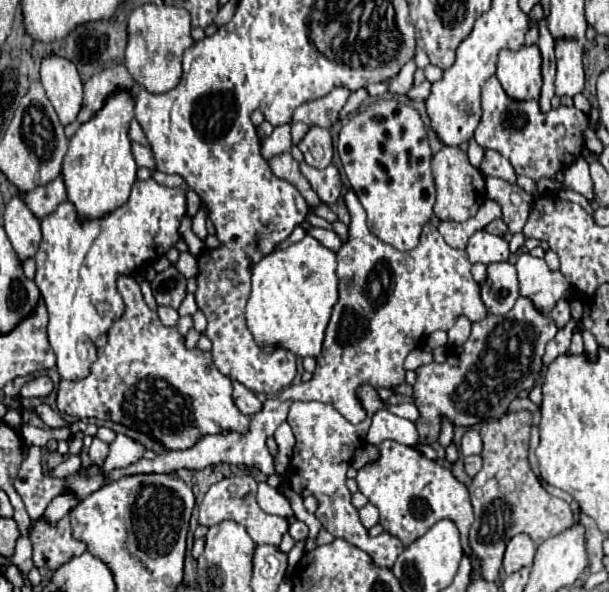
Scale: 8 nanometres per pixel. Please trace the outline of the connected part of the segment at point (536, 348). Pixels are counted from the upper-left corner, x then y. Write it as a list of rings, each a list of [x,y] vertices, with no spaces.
[[[519,296],[515,306],[505,316],[487,316],[485,320],[475,322],[469,340],[463,346],[451,350],[443,364],[431,362],[427,366],[417,368],[419,378],[415,384],[415,404],[421,412],[421,418],[417,420],[421,444],[437,442],[441,414],[445,414],[457,426],[473,426],[489,418],[501,418],[505,410],[509,408],[511,400],[517,398],[519,392],[531,390],[535,382],[541,378],[541,372],[545,368],[541,358],[545,354],[547,342],[553,340],[555,334],[557,334],[557,326],[553,318],[549,318],[547,314],[541,314],[541,310],[537,310],[529,298]]]

